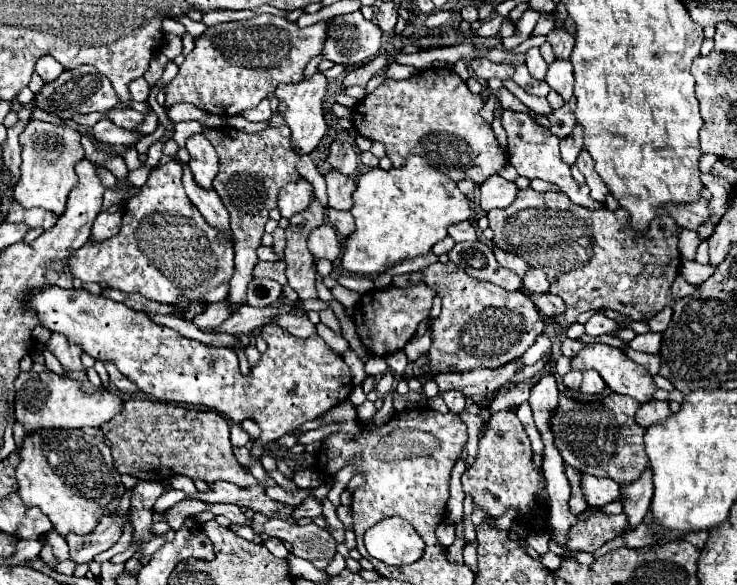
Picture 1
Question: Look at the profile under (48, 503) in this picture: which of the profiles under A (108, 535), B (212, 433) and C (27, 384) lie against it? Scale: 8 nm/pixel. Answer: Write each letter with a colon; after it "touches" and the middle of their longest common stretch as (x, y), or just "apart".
A: touches (90, 530)
B: touches (113, 462)
C: touches (53, 427)

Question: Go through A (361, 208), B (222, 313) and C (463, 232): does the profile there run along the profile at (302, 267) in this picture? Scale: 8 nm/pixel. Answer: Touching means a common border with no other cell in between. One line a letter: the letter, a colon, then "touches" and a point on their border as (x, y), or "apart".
A: apart
B: apart
C: apart

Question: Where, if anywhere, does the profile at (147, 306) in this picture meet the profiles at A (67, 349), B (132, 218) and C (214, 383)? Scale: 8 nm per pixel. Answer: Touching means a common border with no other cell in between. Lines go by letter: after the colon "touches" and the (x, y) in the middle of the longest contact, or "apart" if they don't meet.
A: apart
B: touches (141, 294)
C: touches (125, 305)

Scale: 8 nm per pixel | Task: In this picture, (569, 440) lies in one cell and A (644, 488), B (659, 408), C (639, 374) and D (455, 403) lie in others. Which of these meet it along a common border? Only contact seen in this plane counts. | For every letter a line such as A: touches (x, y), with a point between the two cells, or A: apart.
A: touches (638, 476)
B: touches (634, 418)
C: touches (627, 395)
D: apart

